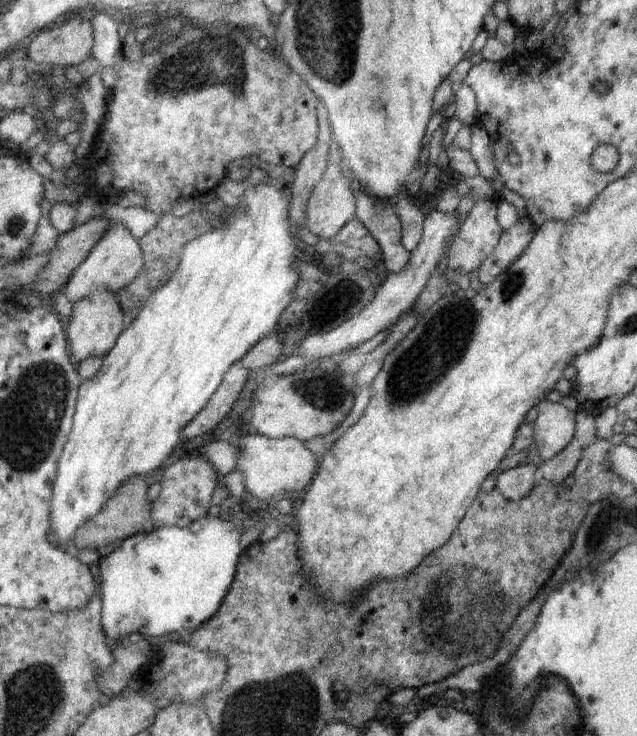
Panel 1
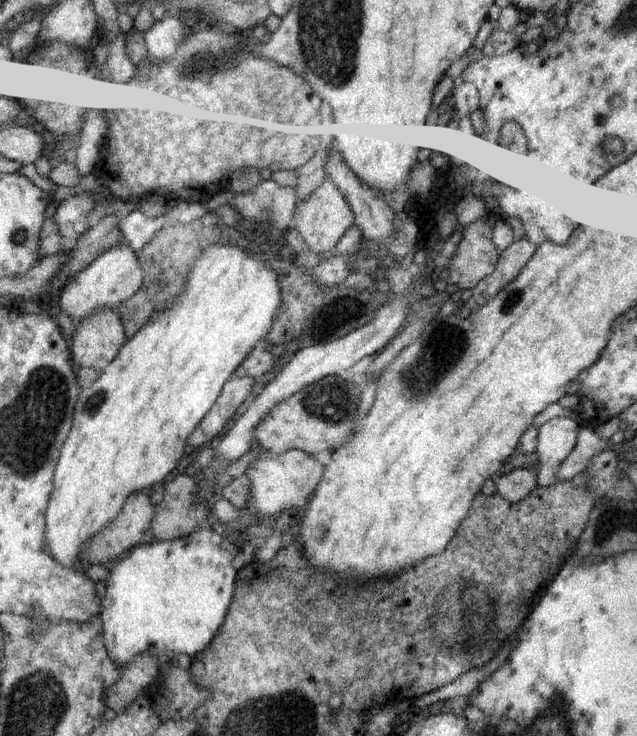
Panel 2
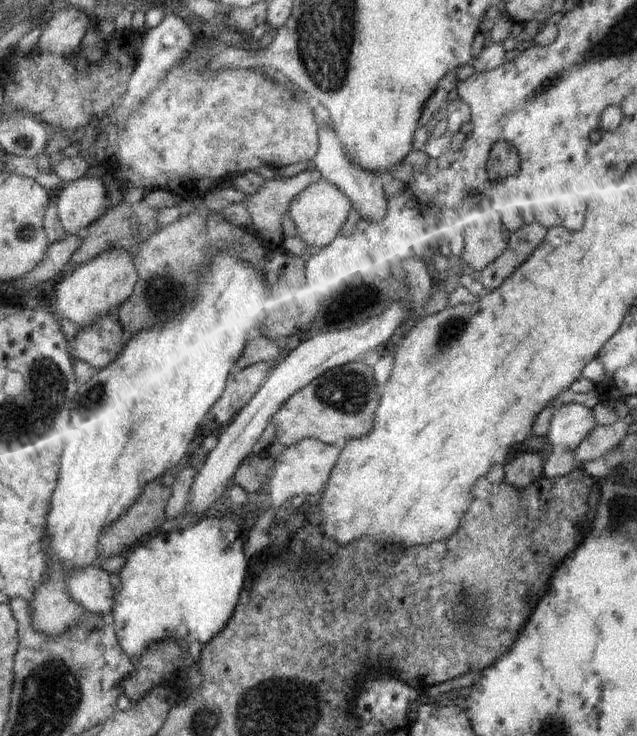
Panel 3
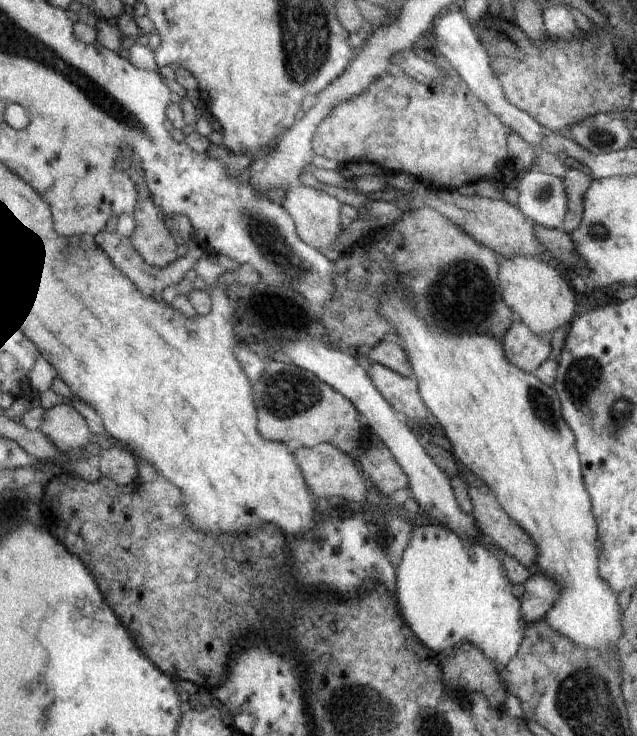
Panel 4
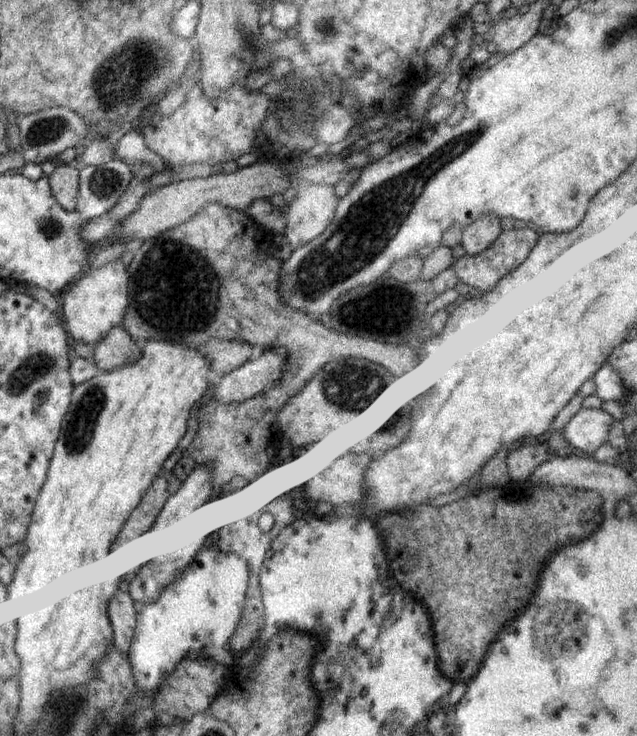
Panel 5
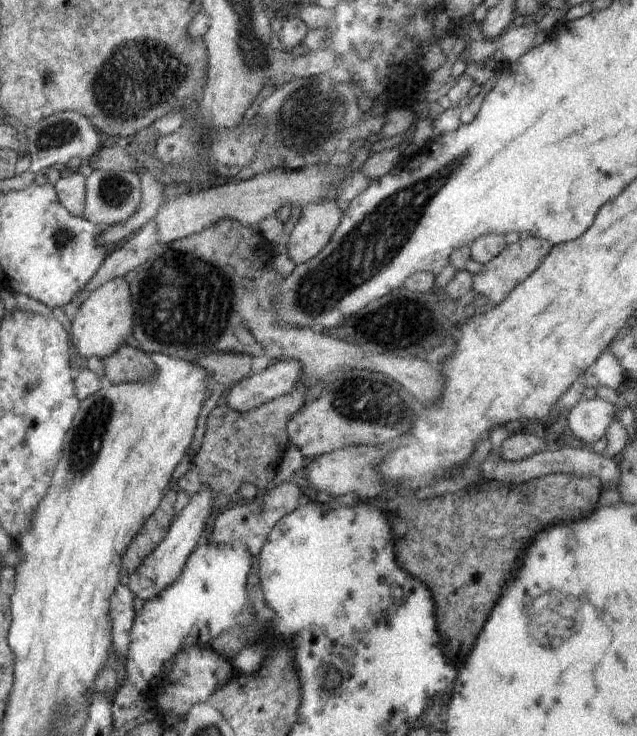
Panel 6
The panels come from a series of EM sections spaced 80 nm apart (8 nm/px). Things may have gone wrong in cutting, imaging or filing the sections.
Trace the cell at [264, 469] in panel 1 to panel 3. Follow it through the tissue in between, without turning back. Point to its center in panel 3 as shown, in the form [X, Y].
[304, 470]

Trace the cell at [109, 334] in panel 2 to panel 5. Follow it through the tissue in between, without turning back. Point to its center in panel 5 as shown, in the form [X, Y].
[116, 350]

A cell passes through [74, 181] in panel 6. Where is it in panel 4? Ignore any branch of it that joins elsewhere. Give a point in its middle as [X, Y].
[575, 182]

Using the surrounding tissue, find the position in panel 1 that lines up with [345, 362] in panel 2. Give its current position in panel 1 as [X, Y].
[348, 351]

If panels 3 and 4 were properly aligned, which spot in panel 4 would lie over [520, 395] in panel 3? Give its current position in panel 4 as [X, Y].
[121, 397]

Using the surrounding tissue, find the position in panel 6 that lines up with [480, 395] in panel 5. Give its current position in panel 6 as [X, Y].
[475, 387]

